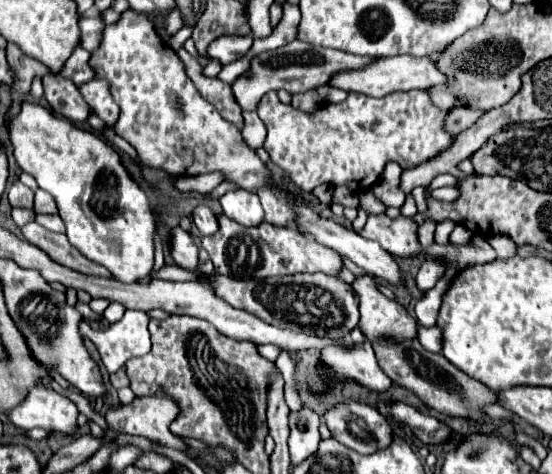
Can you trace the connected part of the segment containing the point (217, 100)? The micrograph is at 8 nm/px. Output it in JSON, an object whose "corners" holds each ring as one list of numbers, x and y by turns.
{"corners":[[184,48,178,50,178,56,182,58,184,66,186,66,186,72,188,76,192,78,194,86,200,90,200,94,212,102,212,106,232,124,238,124,242,126,242,112,240,112,240,106,236,104,234,96,232,96,232,90,230,90,230,84,222,82,220,78,208,78,204,76,204,68,198,64,198,60,194,56,190,56]]}

